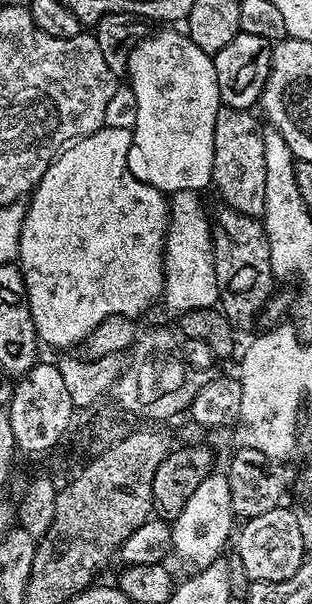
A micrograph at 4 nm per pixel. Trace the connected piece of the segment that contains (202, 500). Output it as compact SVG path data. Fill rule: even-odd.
M211 471L192 490L192 498L184 502L184 510L172 522L170 530L170 547L173 555L179 556L186 564L191 564L191 569L201 570L207 568L212 561L223 555L222 547L226 539L231 539L236 528L236 515L232 506L232 496L229 494L229 478L226 474Z

